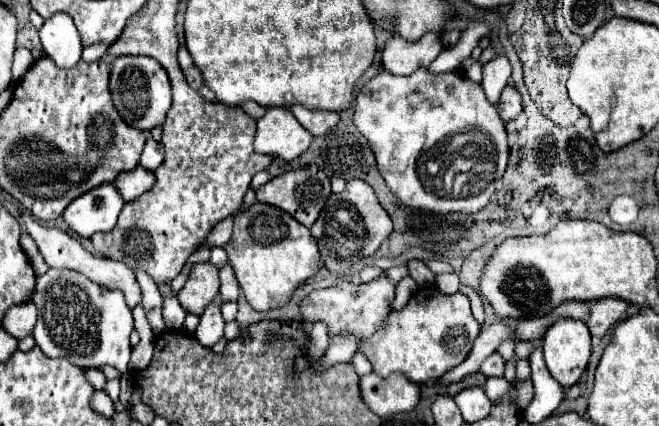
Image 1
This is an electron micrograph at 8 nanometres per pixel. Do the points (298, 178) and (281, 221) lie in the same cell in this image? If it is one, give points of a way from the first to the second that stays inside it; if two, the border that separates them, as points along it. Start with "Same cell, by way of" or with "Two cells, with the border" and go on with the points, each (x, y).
Two cells, with the border (256, 202), (282, 209), (299, 221), (299, 223), (310, 228)

